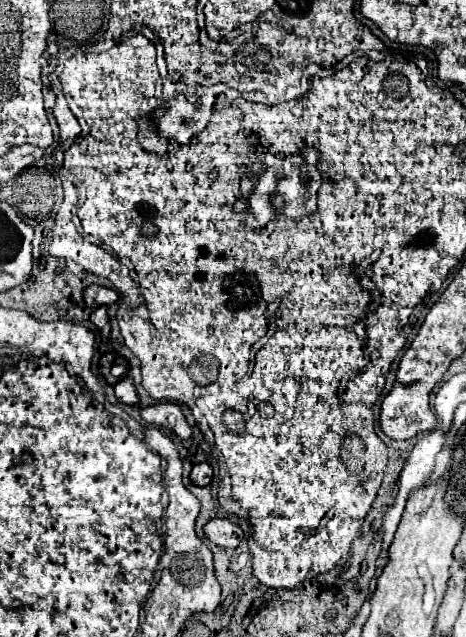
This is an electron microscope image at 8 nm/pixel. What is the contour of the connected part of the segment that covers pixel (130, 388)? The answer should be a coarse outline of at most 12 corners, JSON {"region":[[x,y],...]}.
{"region":[[130,376],[118,380],[114,386],[118,402],[136,404]]}

